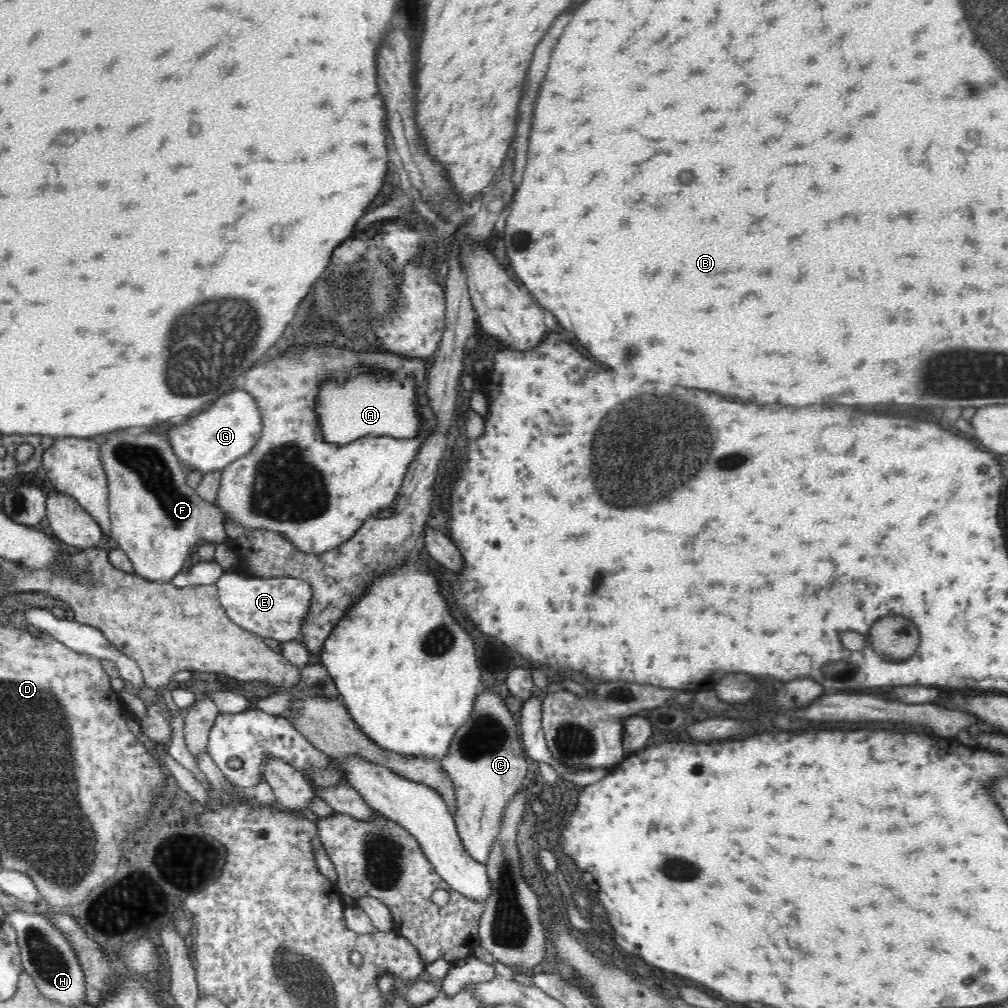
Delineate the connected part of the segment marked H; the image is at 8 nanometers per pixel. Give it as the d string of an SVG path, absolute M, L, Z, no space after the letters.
M13 907L6 910L3 922L10 924L16 931L16 940L20 947L23 970L32 977L36 988L48 1000L59 1002L64 1006L80 1006L80 1004L86 1003L85 976L82 967L78 962L74 949L62 934L62 931L50 921L50 914L27 914Z

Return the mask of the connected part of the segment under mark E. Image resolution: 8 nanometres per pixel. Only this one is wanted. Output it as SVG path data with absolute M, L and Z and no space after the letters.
M224 572L215 583L219 590L219 601L226 609L230 620L238 626L262 638L278 642L298 640L302 634L302 622L310 612L312 587L302 580L290 577L252 577Z

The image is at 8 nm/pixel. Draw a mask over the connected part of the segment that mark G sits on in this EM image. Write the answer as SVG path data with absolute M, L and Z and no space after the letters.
M234 390L220 396L196 418L172 428L164 438L170 440L174 454L186 470L206 473L221 471L234 460L248 454L261 440L261 412L255 398L244 390Z

